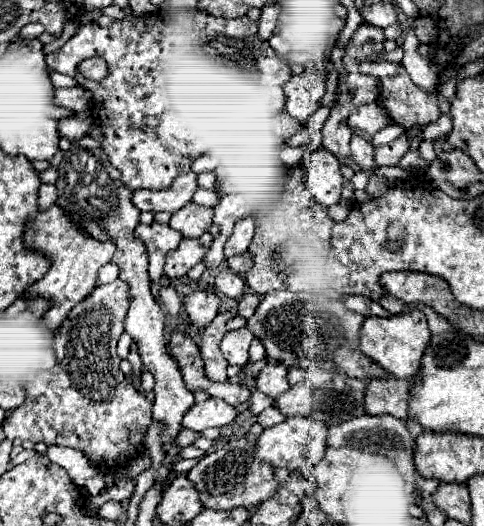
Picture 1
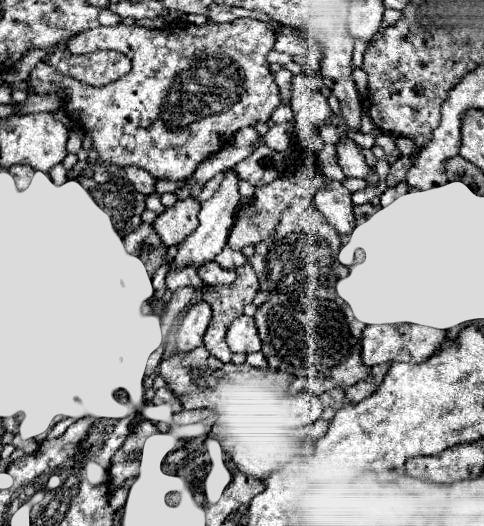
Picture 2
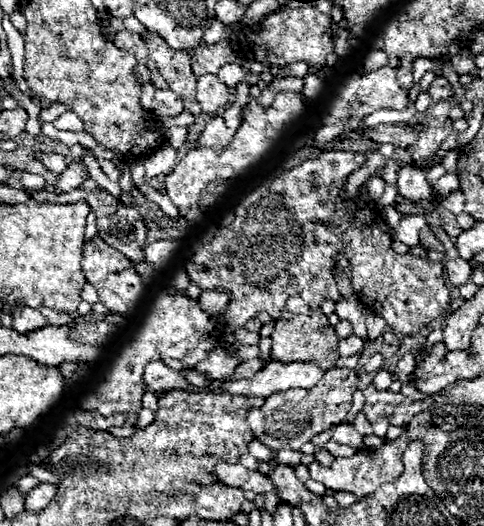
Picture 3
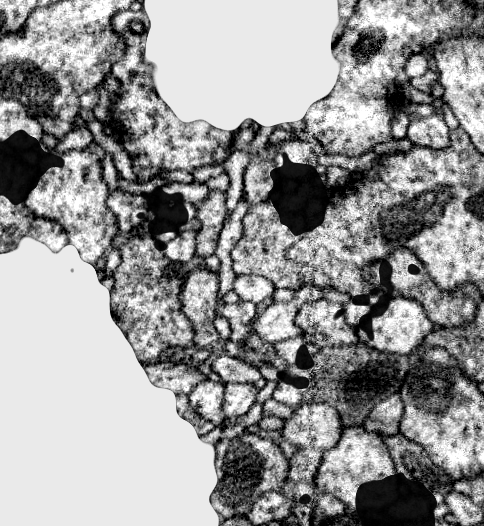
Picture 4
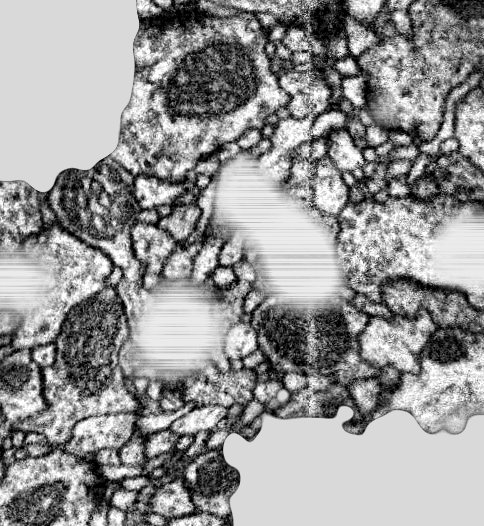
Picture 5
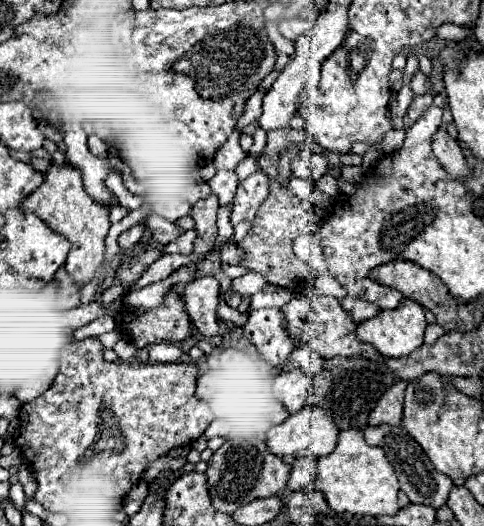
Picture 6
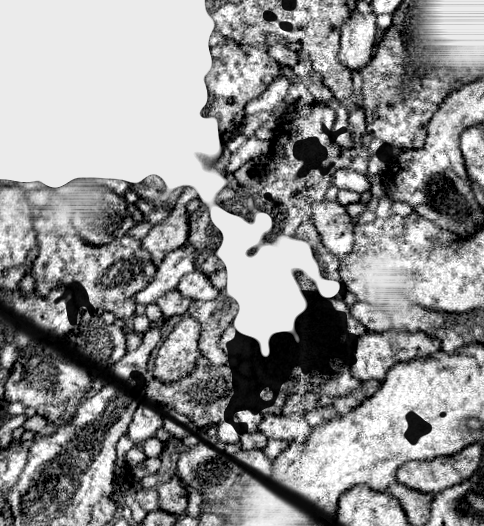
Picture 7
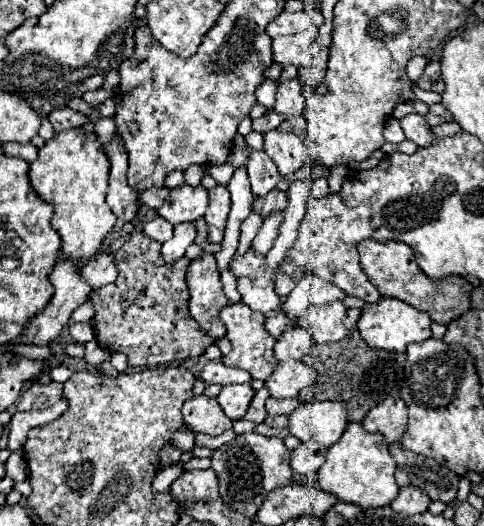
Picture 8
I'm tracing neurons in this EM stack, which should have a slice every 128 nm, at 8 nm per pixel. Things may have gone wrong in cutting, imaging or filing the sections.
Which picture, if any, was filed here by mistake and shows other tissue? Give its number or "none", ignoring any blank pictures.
3

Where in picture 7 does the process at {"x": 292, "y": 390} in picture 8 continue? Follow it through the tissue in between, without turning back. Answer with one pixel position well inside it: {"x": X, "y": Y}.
{"x": 290, "y": 429}

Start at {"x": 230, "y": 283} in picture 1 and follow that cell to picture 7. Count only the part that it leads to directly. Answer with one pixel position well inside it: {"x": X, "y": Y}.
{"x": 196, "y": 286}

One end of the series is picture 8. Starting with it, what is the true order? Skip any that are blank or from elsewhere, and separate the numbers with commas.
8, 4, 6, 1, 5, 2, 7

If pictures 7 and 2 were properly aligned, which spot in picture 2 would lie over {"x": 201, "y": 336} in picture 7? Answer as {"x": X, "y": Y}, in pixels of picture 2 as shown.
{"x": 211, "y": 322}

